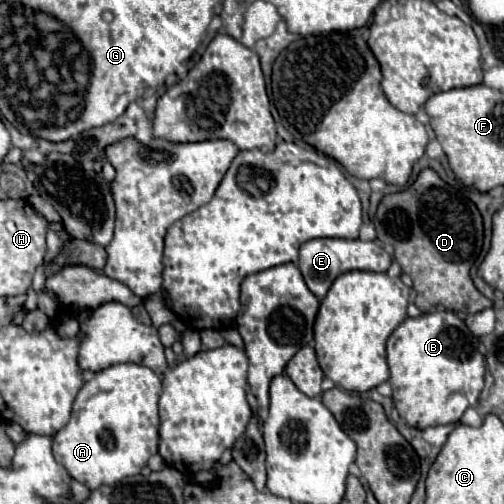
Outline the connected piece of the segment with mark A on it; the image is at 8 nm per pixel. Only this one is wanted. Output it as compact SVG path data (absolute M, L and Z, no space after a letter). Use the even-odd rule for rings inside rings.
M121 362L97 372L89 382L85 382L81 392L77 394L69 424L53 436L55 460L67 468L71 478L85 484L89 490L95 490L103 484L115 484L127 476L139 474L141 468L147 464L149 456L157 452L157 444L159 444L157 400L161 392L163 386L159 376L143 364Z

